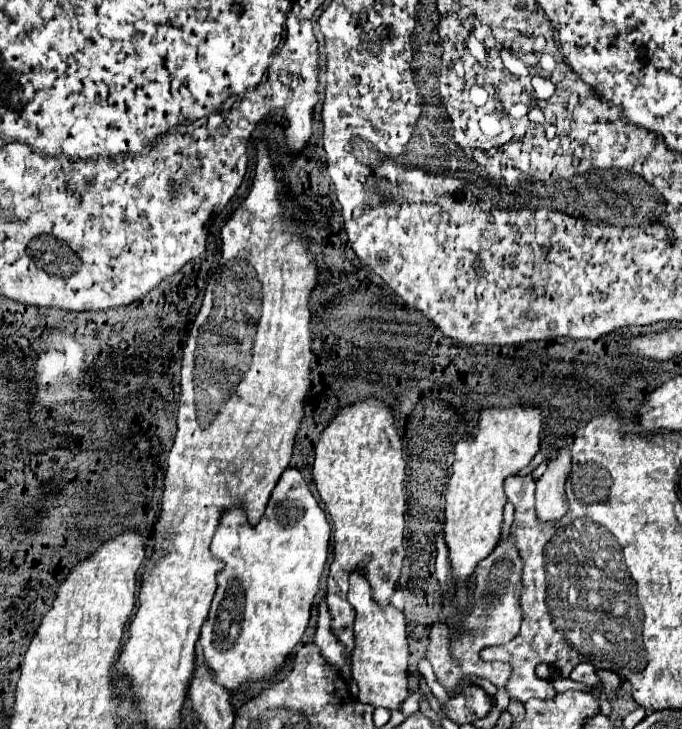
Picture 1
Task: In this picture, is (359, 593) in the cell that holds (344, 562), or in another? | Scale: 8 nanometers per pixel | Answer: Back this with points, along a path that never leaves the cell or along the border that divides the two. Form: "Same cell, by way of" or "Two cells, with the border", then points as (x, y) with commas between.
Two cells, with the border (355, 612), (348, 599), (349, 577), (351, 577), (353, 571), (363, 572), (363, 575), (366, 575), (370, 586), (372, 586), (372, 596), (377, 602)

